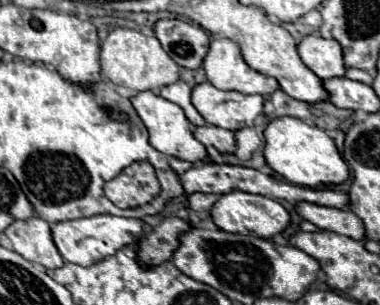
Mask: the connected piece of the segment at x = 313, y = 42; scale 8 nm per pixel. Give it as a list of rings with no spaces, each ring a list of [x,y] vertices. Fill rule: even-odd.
[[[306,35],[298,45],[298,55],[302,61],[320,77],[344,77],[346,65],[342,61],[342,47],[334,39],[324,39],[318,35]]]

